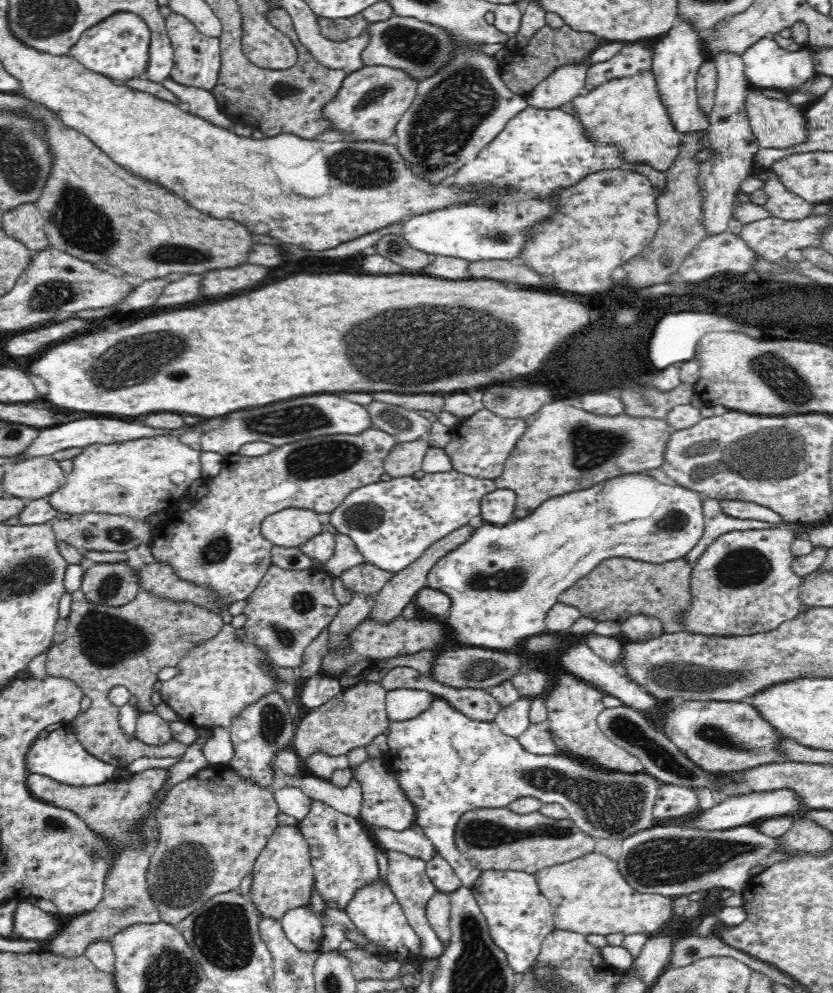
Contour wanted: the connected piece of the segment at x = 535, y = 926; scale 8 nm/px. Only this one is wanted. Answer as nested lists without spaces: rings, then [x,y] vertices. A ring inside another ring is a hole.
[[[492,869],[483,871],[470,889],[486,917],[491,939],[508,956],[510,967],[523,974],[535,964],[543,940],[555,929],[552,905],[539,889],[535,876],[519,869]]]

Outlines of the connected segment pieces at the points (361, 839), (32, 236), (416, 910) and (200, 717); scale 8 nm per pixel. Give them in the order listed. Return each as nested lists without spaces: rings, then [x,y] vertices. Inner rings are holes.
[[[312,801],[309,813],[297,826],[312,848],[314,890],[326,904],[334,903],[334,908],[347,914],[345,908],[353,896],[364,887],[380,881],[380,868],[376,859],[378,846],[368,827],[359,818],[338,812],[320,801]]]
[[[24,202],[2,215],[2,229],[34,252],[50,247],[36,202]]]
[[[387,850],[388,857],[388,884],[391,891],[401,904],[408,922],[420,939],[420,954],[426,959],[436,959],[442,955],[445,944],[433,931],[429,920],[426,918],[426,907],[433,894],[437,893],[437,888],[433,885],[427,875],[427,862],[421,858],[416,858],[398,850]]]
[[[225,624],[214,638],[198,642],[180,658],[180,662],[176,664],[176,675],[168,681],[161,682],[159,692],[163,702],[173,708],[185,723],[212,730],[218,727],[229,729],[232,719],[237,717],[248,705],[254,704],[268,693],[279,693],[280,682],[287,682],[295,688],[296,684],[300,682],[299,671],[278,666],[263,648],[252,644],[246,636],[241,638],[241,634],[234,626]]]

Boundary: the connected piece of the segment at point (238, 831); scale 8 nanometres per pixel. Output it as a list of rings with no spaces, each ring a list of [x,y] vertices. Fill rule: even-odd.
[[[210,764],[188,780],[175,784],[156,811],[159,843],[152,850],[147,870],[149,893],[158,907],[161,920],[176,926],[195,910],[202,908],[212,896],[237,890],[241,880],[252,874],[256,859],[279,824],[279,814],[275,796],[268,789],[250,781],[242,781],[228,764]]]

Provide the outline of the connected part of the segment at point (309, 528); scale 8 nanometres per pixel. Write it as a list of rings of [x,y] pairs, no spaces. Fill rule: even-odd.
[[[286,508],[268,516],[261,525],[264,539],[272,545],[300,547],[322,533],[320,514],[309,509]]]

